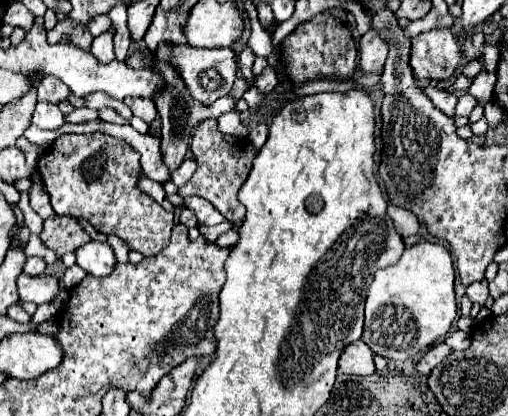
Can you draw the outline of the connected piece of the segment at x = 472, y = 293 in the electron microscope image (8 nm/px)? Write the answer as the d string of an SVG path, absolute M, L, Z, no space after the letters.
M482 279L482 281L476 281L476 283L468 285L468 287L466 287L466 295L470 297L472 303L484 305L486 299L488 299L488 281Z

